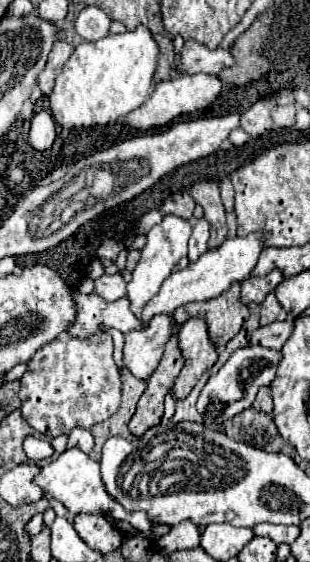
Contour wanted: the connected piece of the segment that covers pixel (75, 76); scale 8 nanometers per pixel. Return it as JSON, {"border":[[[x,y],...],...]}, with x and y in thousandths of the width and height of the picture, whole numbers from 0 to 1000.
{"border":[[[465,44],[394,62],[342,62],[335,69],[252,80],[161,169],[161,194],[181,219],[213,230],[335,226],[445,194],[497,158],[510,98],[510,77]]]}

